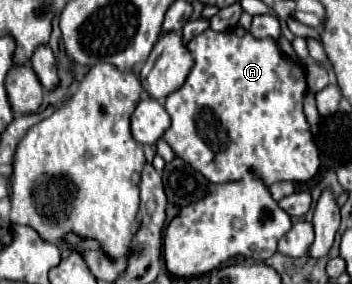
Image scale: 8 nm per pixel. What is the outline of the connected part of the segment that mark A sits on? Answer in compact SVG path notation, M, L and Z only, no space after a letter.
M205 30L203 34L195 36L189 44L187 44L191 56L193 56L193 68L185 80L185 84L171 92L165 98L165 110L171 116L171 126L169 130L163 134L163 140L173 148L173 152L187 160L187 164L191 164L197 172L201 172L203 176L207 176L209 182L213 184L225 184L225 182L237 182L243 180L249 172L253 172L265 186L271 186L275 182L307 182L311 180L317 170L319 170L319 150L315 148L315 142L311 142L311 126L303 114L303 96L307 90L307 78L305 78L305 68L291 62L289 58L285 58L279 50L279 46L275 44L275 40L267 40L267 38L255 38L251 34L243 34L237 36L235 32L215 32L215 30Z

